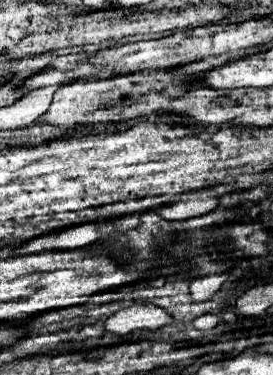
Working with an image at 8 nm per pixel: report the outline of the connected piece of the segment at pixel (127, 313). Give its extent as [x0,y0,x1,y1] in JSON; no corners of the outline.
[106,303,174,335]

